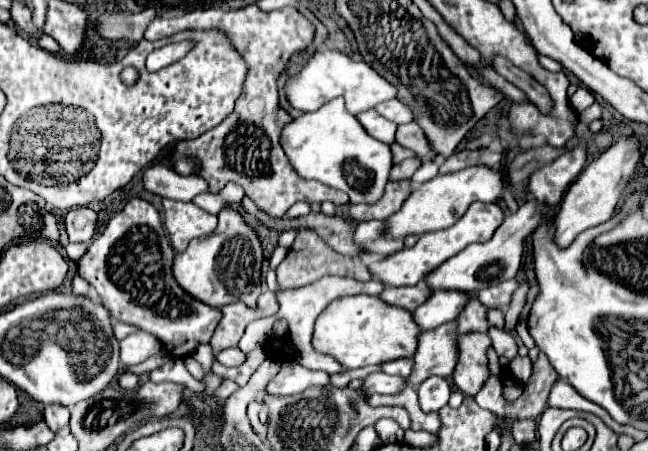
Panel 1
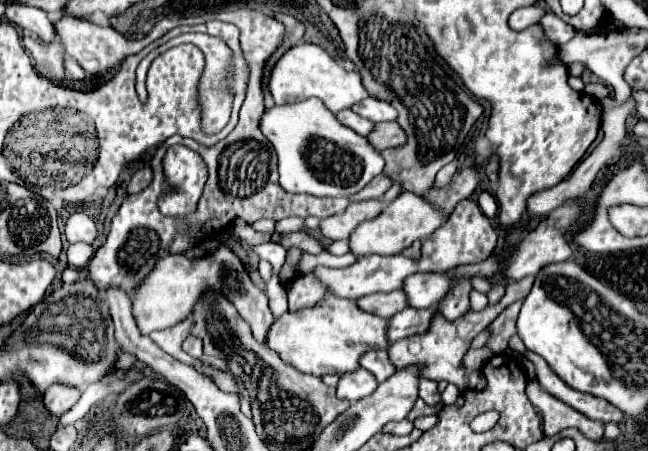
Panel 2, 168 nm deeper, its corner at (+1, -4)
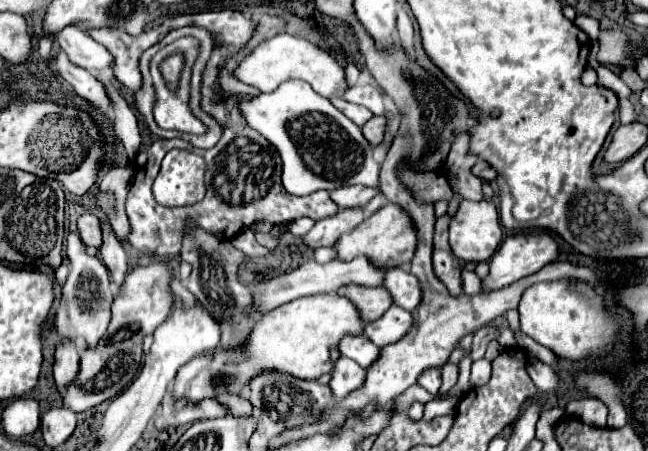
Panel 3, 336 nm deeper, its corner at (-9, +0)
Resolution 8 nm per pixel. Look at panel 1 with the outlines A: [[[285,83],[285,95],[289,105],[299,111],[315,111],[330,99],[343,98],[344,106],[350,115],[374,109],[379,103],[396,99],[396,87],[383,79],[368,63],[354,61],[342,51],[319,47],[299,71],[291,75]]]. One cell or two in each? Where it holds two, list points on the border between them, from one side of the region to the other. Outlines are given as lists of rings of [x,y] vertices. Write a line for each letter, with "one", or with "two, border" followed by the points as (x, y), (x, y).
A: one

